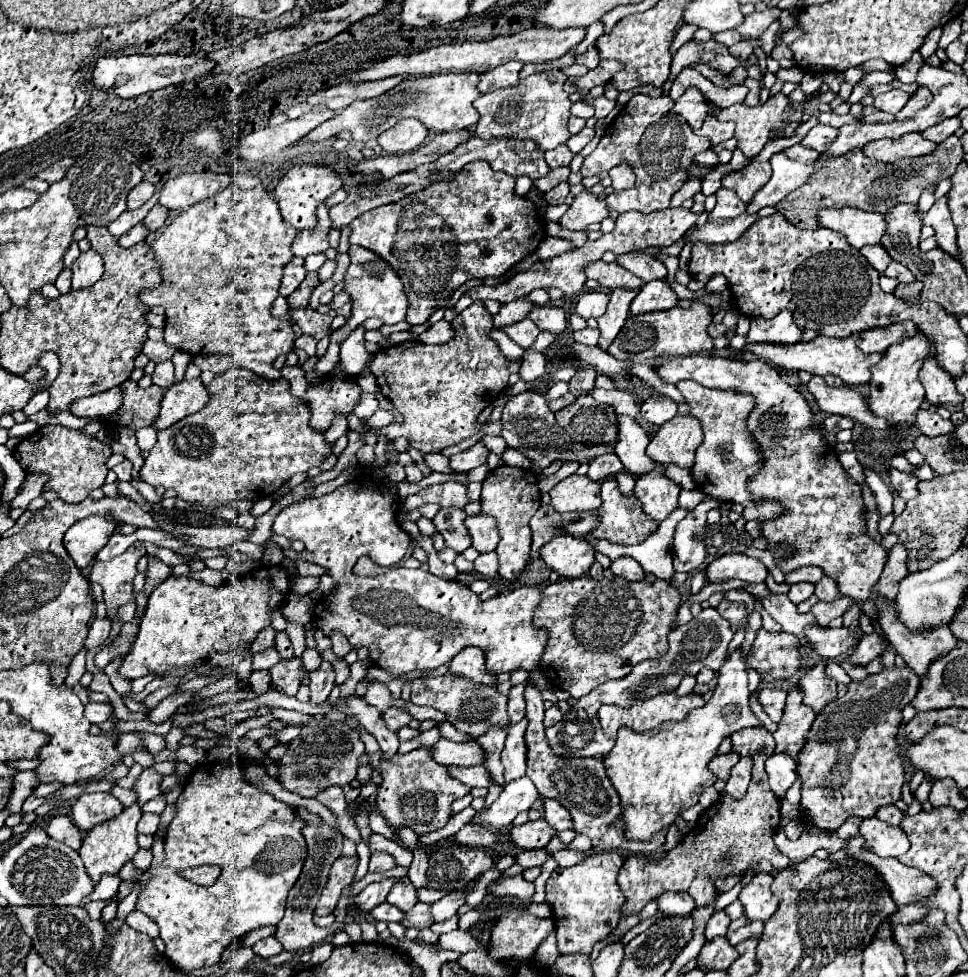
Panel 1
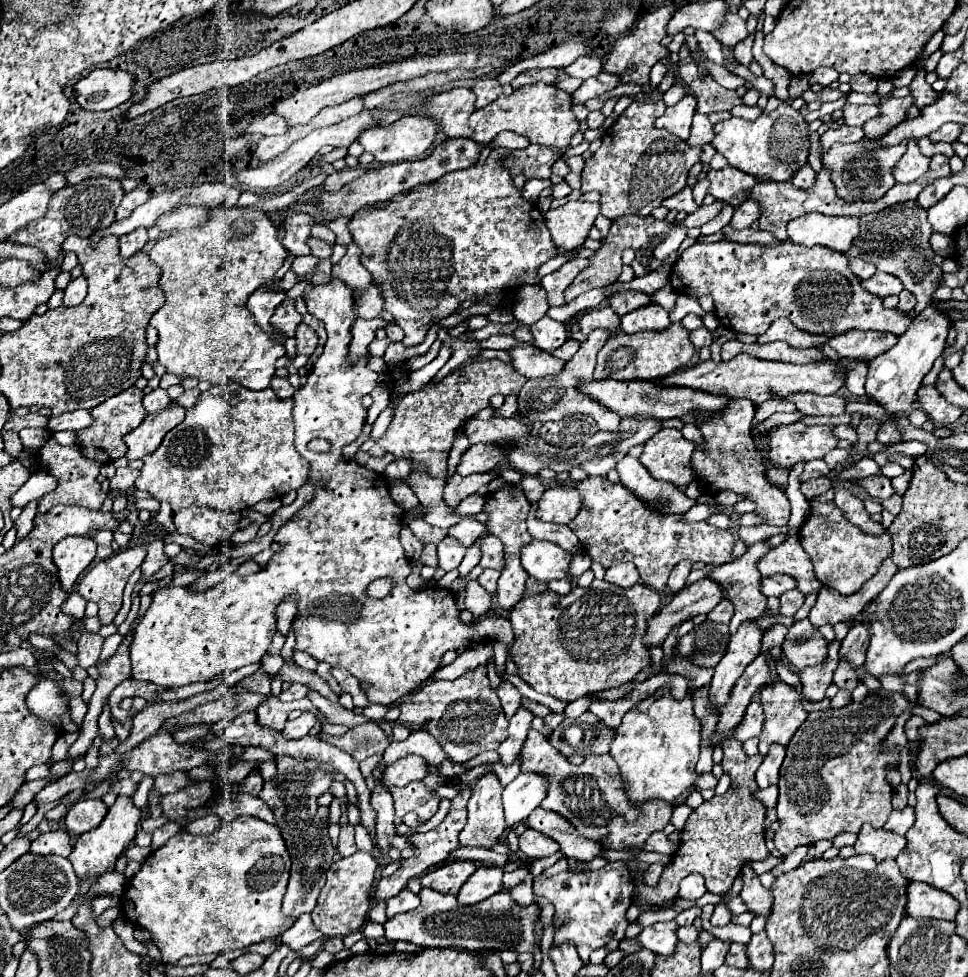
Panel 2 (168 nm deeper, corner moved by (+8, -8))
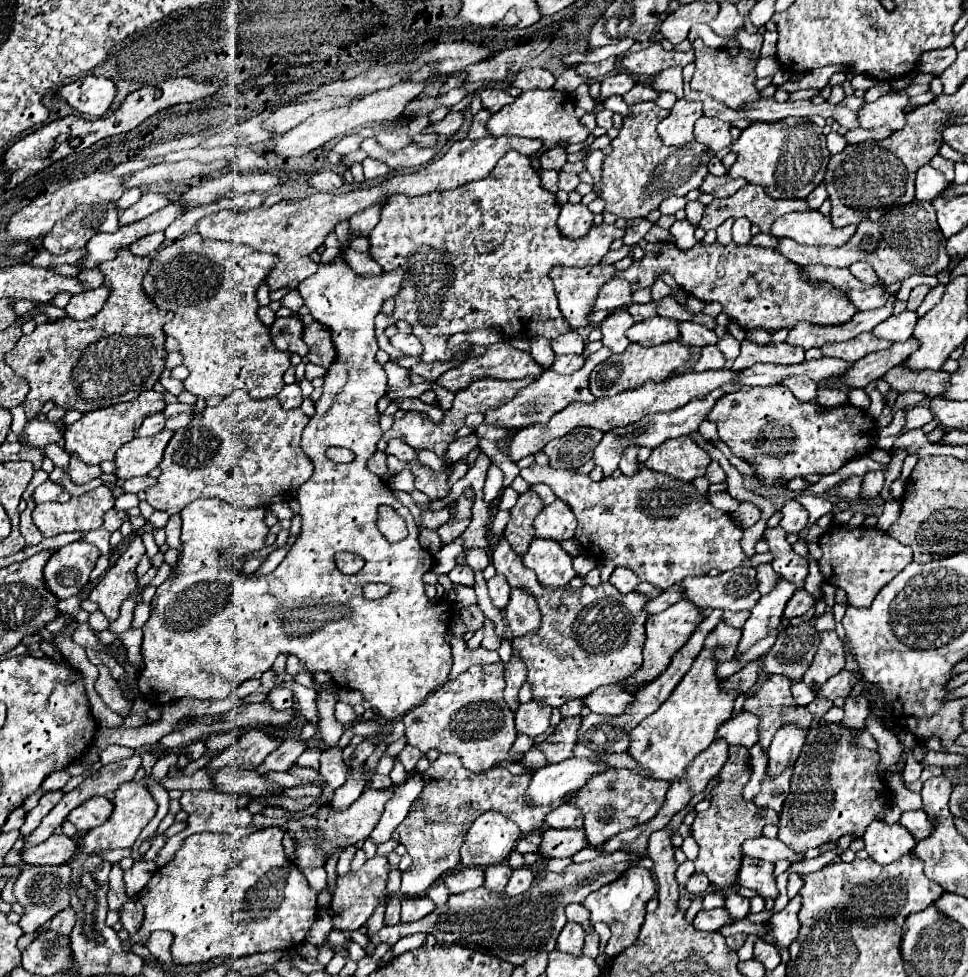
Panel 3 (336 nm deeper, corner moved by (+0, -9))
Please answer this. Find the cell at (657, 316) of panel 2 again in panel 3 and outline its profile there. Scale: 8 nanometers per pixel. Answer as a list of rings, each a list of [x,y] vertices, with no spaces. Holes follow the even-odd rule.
[[[656,316],[652,320],[636,322],[626,332],[630,342],[638,342],[642,346],[656,346],[678,338],[678,322],[676,320],[664,320],[664,316]]]

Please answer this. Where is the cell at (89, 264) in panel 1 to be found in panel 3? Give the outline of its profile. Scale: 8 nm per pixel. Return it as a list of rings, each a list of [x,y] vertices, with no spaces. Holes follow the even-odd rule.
[[[100,286],[96,290],[80,292],[80,296],[72,296],[64,310],[74,320],[86,320],[88,316],[94,316],[104,306],[106,298],[108,298],[108,290]]]

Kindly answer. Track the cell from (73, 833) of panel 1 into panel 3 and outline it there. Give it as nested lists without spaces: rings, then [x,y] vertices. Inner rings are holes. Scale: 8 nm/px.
[[[52,834],[46,842],[24,852],[26,864],[64,864],[76,854],[76,844],[64,834]]]

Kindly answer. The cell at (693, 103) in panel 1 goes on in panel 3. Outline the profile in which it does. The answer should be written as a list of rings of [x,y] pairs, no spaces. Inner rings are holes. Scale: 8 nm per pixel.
[[[678,100],[670,116],[664,118],[658,124],[658,134],[666,146],[680,146],[688,144],[694,140],[694,124],[702,116],[702,104],[700,102],[688,102],[688,100]]]

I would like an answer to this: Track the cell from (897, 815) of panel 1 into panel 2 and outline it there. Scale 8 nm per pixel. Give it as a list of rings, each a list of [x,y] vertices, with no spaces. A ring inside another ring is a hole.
[[[904,807],[904,809],[894,809],[892,815],[888,817],[888,821],[884,823],[884,829],[896,833],[896,835],[906,835],[906,831],[912,827],[914,823],[914,809],[912,807]]]

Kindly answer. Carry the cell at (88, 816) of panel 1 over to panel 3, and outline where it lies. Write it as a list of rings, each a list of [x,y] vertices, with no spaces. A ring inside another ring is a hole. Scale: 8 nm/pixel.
[[[96,796],[96,798],[90,798],[88,802],[84,802],[82,806],[74,808],[70,814],[68,814],[68,820],[80,830],[80,832],[88,832],[96,826],[102,826],[110,814],[112,814],[114,806],[108,798],[104,796]]]

